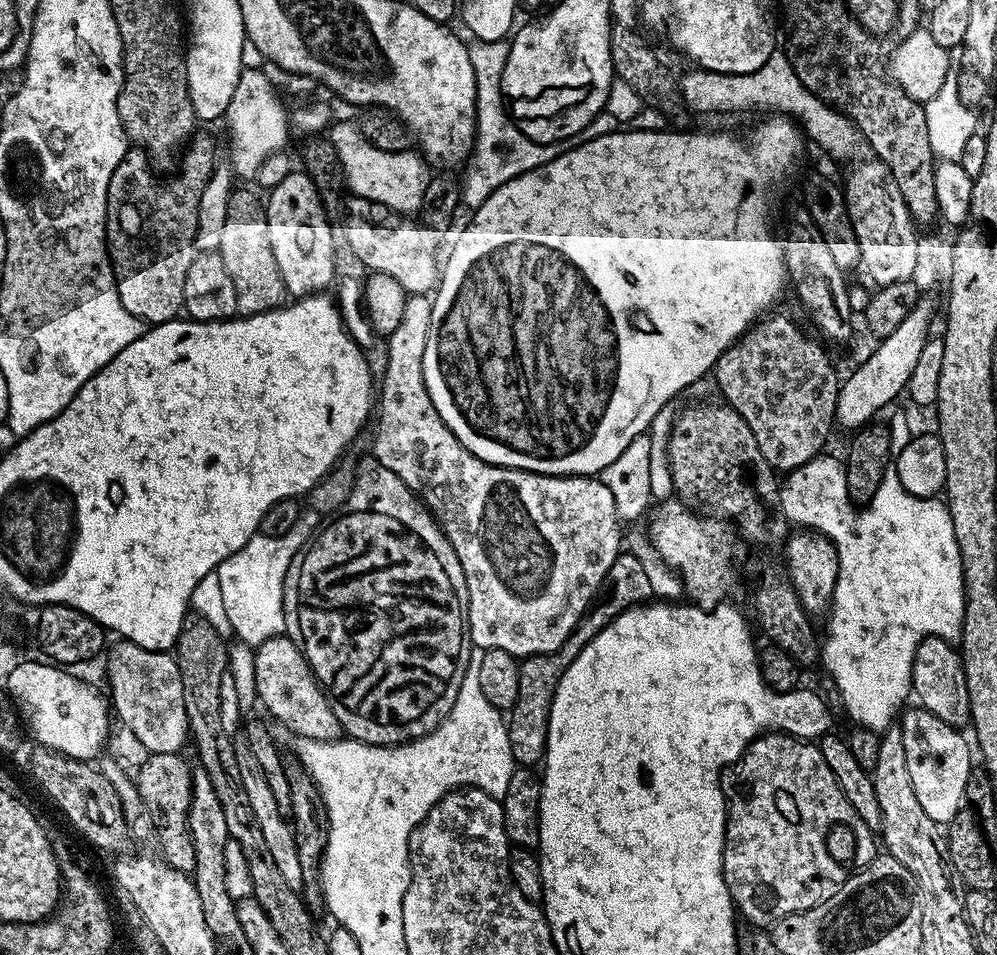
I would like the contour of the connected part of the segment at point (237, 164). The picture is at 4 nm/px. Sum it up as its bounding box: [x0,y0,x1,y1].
[226,66,290,181]

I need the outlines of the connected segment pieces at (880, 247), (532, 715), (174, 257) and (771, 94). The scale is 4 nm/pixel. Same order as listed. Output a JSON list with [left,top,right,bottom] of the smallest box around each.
[[846,162,918,285],[507,550,653,766],[104,135,218,326],[678,51,858,156]]

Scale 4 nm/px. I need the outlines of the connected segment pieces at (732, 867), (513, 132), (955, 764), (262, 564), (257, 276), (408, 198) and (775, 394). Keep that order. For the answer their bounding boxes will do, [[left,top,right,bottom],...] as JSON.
[[720,732,878,926],[462,39,558,210],[898,707,974,826],[216,510,321,646],[218,187,286,316],[328,120,430,214],[714,316,841,474]]

